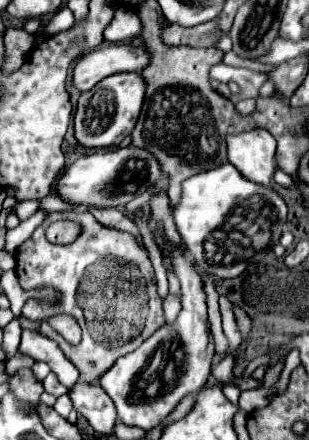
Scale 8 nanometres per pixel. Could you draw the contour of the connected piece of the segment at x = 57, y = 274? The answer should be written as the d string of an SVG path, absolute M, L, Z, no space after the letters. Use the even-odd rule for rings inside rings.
M56 211L48 213L28 241L16 251L16 275L24 291L34 287L54 287L62 293L60 303L38 303L28 299L22 307L22 315L30 321L38 321L38 333L54 339L80 371L80 381L98 383L98 375L108 371L118 357L136 351L158 327L164 325L162 299L154 291L156 279L146 249L128 233L100 225L90 211ZM54 221L76 221L82 231L68 245L50 243L44 235L46 227ZM54 315L72 315L82 329L82 343L72 347L56 333L46 321Z

